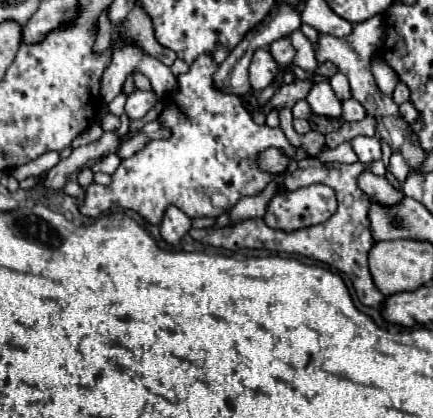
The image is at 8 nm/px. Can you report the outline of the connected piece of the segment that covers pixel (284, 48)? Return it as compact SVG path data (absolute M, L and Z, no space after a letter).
M281 38L281 40L275 40L271 46L269 46L275 62L285 70L289 72L291 70L291 64L293 64L293 58L295 58L295 48L291 44L289 38Z

